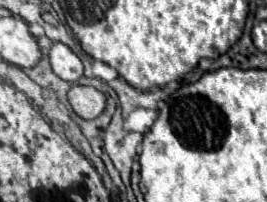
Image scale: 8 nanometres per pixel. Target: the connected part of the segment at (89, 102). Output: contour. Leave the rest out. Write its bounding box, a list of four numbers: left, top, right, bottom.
[68,85,106,119]

